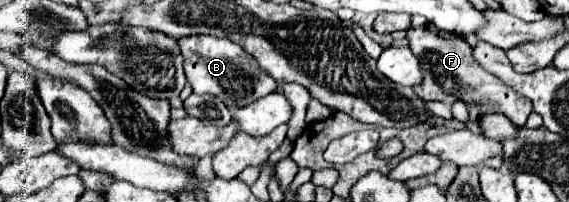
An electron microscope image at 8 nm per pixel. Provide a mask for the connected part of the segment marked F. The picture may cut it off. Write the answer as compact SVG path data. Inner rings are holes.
M426 24L420 28L406 30L406 40L410 50L418 56L420 68L422 68L422 82L414 86L414 92L420 94L422 100L442 100L446 104L452 104L454 100L462 98L466 104L480 104L482 114L500 112L508 116L518 126L524 126L528 114L532 112L532 102L518 92L514 92L508 84L504 84L500 78L492 76L490 72L484 72L476 60L472 60L472 48L470 44L460 38L452 36L448 32L440 32L434 24Z

